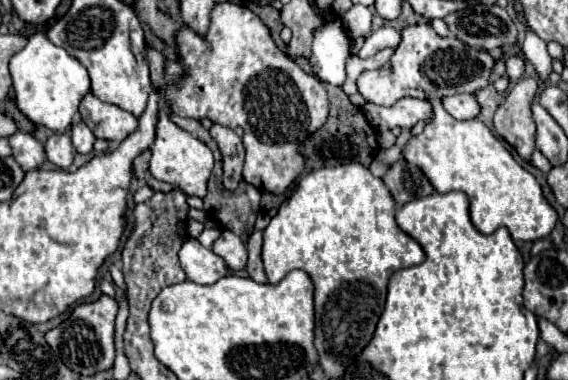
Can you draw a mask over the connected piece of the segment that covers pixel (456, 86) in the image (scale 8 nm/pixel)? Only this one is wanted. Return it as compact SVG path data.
M418 24L418 26L408 26L402 30L402 42L392 54L392 58L378 70L366 70L358 76L358 92L364 96L366 102L378 104L378 106L392 106L396 104L402 96L414 96L414 98L444 98L448 94L460 94L460 92L470 92L474 94L476 90L484 88L488 84L488 78L494 68L494 58L484 52L484 50L472 50L470 46L464 46L458 38L440 38L430 24Z

